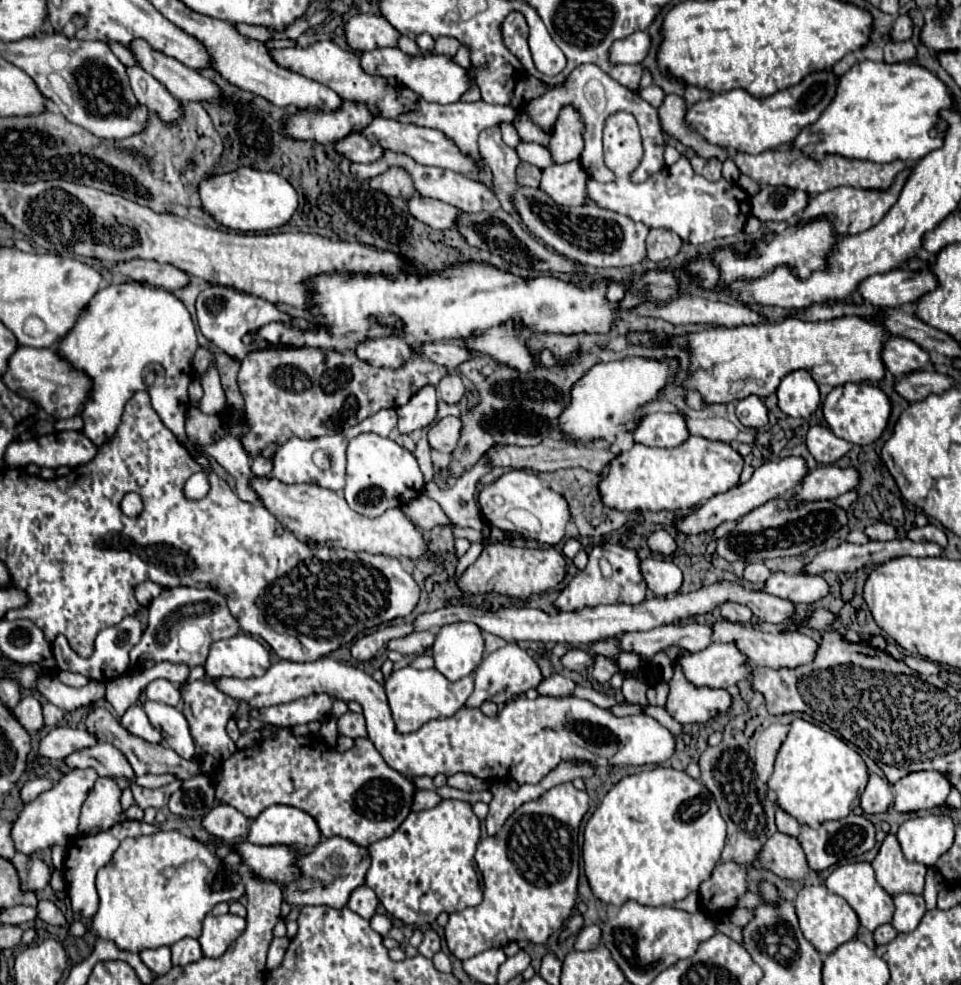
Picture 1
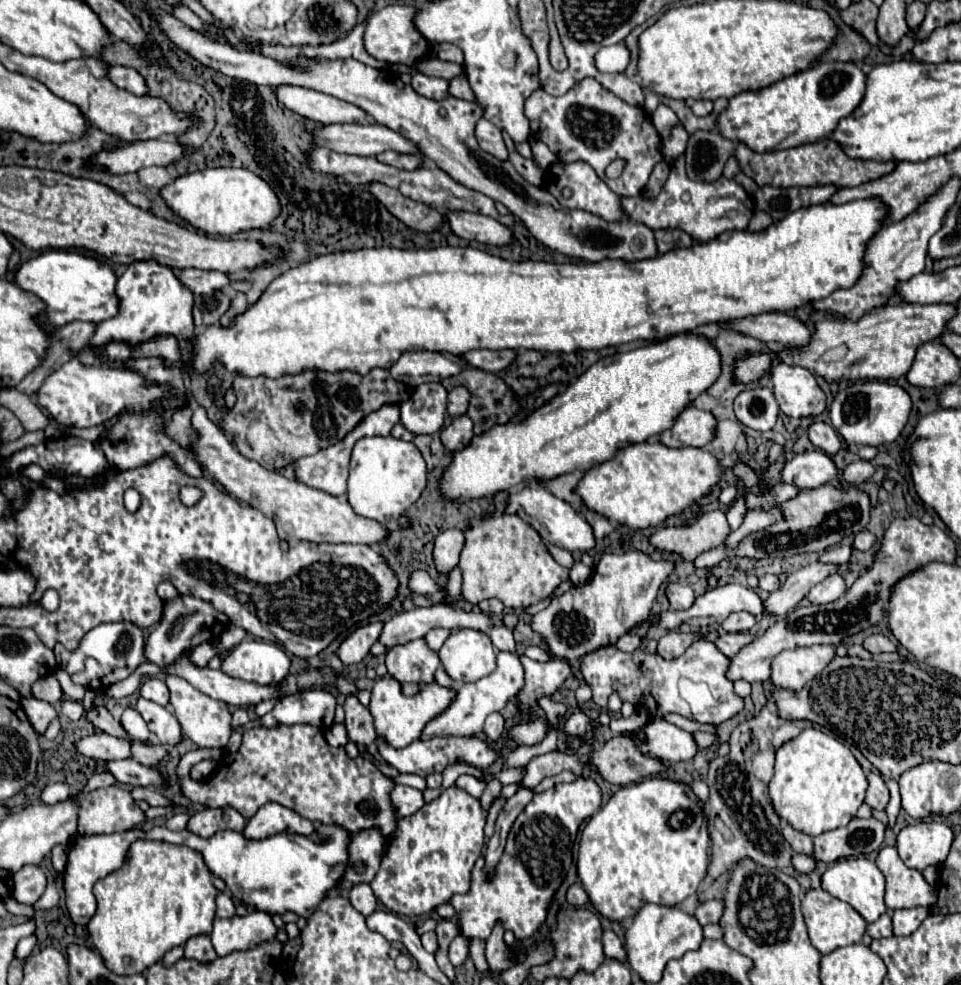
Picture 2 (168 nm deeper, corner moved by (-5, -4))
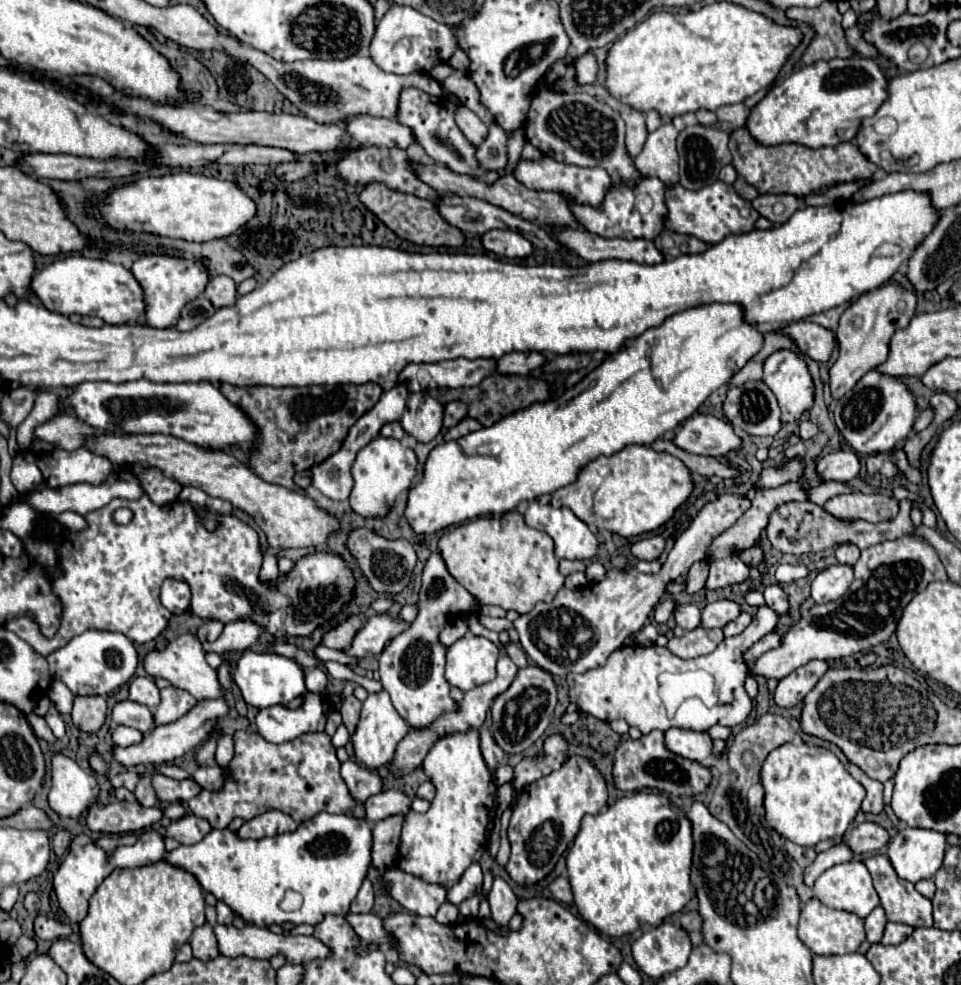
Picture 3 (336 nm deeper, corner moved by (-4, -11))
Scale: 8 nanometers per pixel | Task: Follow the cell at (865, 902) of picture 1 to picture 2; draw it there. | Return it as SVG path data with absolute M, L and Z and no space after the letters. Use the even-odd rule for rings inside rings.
M863 857L859 859L847 859L847 861L837 861L833 863L821 877L823 881L823 889L827 893L831 893L833 897L847 901L867 923L873 923L875 919L879 919L883 913L887 913L887 905L885 905L885 879L883 873L879 871L879 867Z

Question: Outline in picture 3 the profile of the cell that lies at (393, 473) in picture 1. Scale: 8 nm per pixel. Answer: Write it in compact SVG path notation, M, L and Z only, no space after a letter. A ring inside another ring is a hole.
M376 436L368 446L364 446L358 452L356 462L352 466L354 476L354 488L350 494L352 510L362 516L384 516L394 504L394 498L410 488L416 476L416 464L418 460L414 450L404 448L396 438Z

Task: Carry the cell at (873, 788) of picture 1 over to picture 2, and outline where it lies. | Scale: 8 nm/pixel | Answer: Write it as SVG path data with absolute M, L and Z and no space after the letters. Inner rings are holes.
M871 773L867 779L869 779L869 787L867 787L865 803L867 803L871 809L883 811L885 805L889 803L889 789L887 789L887 785L885 785L885 781L883 781L881 775Z

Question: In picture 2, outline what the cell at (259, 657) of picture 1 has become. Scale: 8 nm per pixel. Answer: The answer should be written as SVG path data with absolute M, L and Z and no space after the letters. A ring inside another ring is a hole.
M255 639L243 641L233 647L221 663L221 671L229 677L259 685L279 683L289 673L289 667L289 657L279 645Z

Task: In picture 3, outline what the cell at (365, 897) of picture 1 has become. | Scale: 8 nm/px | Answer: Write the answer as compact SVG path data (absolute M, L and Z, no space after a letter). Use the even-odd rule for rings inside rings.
M366 878L360 892L356 894L356 898L352 900L350 912L370 912L374 904L374 892L372 892L372 882Z

